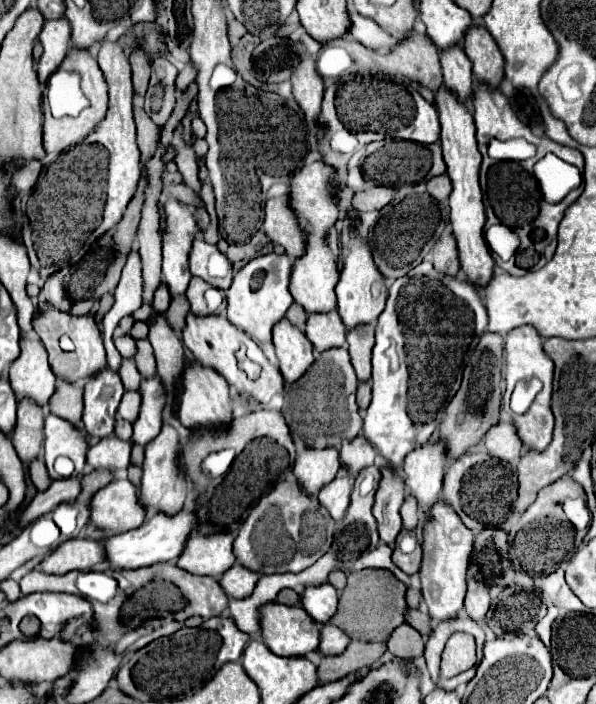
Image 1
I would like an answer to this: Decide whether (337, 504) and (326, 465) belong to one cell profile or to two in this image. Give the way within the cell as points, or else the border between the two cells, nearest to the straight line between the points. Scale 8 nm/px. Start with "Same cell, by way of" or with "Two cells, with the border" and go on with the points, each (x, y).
Two cells, with the border (315, 497), (327, 483), (337, 478), (337, 473), (341, 471)

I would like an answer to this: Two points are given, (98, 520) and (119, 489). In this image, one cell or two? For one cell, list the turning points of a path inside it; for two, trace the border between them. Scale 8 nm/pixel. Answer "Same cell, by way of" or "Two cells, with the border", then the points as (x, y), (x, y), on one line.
Same cell, by way of (106, 500)

